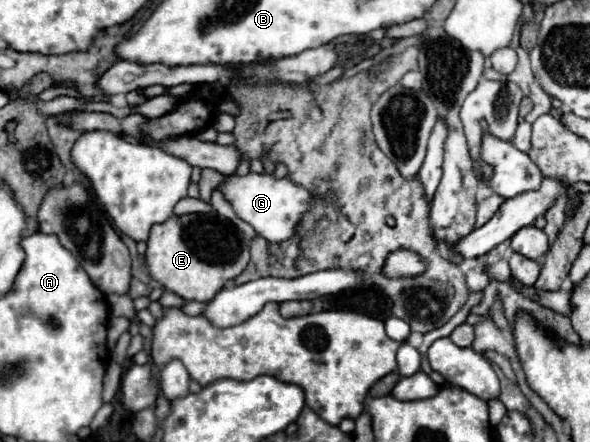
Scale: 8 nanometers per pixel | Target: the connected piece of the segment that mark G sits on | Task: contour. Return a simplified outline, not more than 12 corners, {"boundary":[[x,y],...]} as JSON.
{"boundary":[[229,174],[217,186],[271,244],[289,240],[315,200],[291,178]]}

